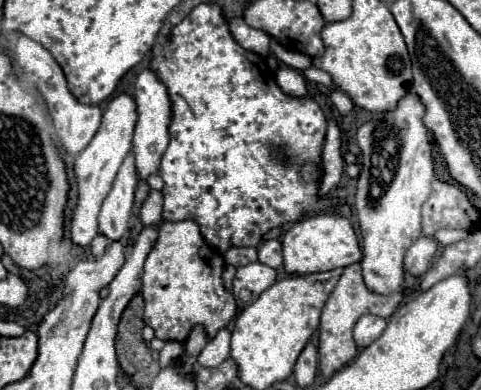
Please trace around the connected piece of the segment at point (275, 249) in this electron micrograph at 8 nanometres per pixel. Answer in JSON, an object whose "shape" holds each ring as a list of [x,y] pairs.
{"shape":[[[267,240],[259,246],[259,262],[267,264],[271,268],[279,268],[283,264],[281,254],[281,242],[279,240]]]}

